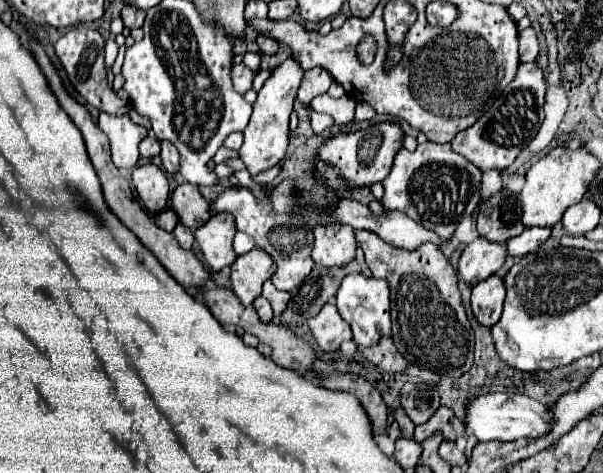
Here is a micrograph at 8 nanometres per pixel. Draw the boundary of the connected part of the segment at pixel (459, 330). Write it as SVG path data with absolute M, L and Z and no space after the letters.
M355 231L357 243L365 253L367 267L373 277L383 277L391 287L391 337L403 357L421 369L461 377L473 365L473 329L467 321L461 301L457 271L449 259L433 243L425 243L415 251L397 249L371 231Z

